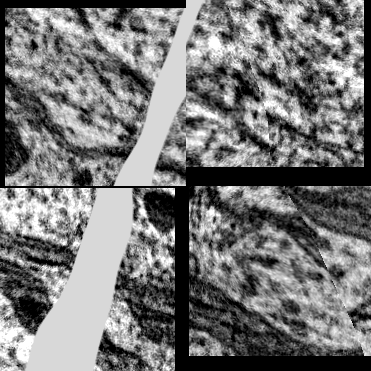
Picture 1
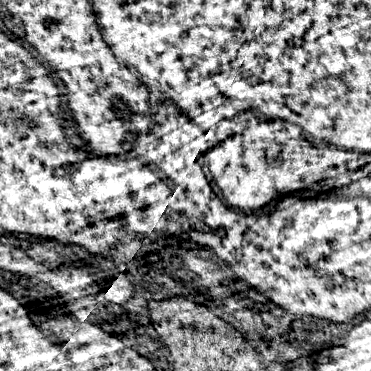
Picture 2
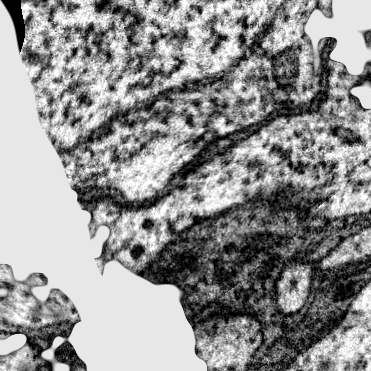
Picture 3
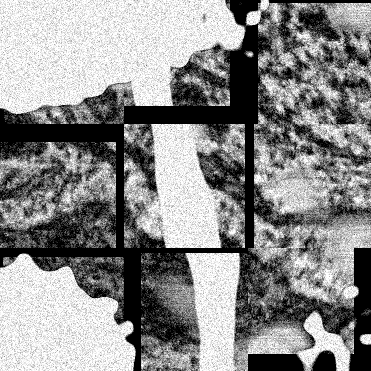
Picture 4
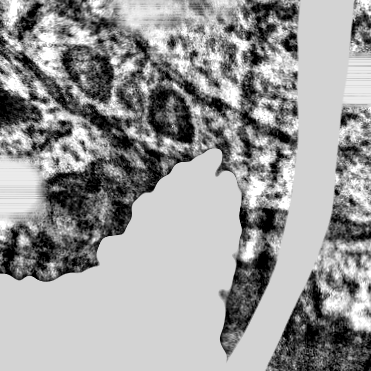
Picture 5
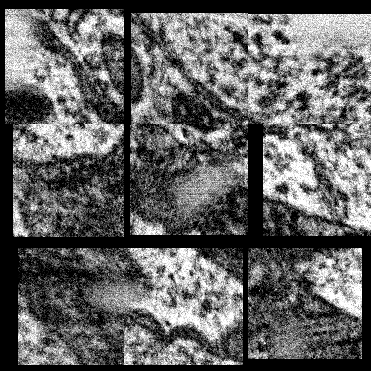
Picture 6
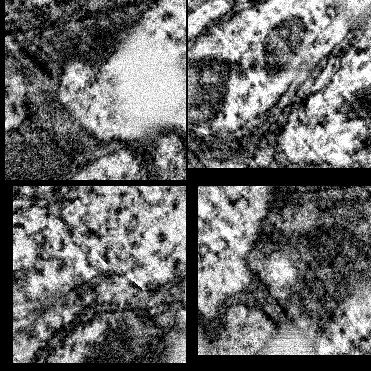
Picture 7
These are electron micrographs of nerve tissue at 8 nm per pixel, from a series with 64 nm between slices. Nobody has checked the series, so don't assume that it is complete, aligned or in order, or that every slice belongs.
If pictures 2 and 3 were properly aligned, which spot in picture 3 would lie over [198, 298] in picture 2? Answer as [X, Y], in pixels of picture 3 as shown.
[216, 290]

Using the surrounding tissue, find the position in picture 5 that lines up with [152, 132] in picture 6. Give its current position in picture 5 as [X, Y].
[126, 143]

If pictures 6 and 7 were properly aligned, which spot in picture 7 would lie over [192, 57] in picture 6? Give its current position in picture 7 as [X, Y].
[193, 22]

